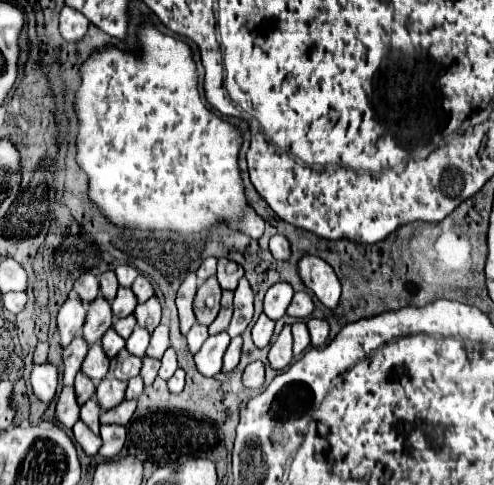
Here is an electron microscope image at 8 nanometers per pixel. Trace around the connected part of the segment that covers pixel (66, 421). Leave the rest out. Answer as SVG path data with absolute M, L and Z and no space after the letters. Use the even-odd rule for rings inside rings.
M63 386L59 400L57 400L57 420L65 428L73 428L73 424L79 420L79 404L75 396L73 386Z

